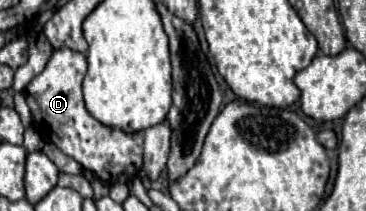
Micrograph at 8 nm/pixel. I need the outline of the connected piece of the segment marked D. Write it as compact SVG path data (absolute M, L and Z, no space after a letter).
M70 48L54 50L44 70L26 86L26 100L34 116L34 128L44 138L54 142L62 152L76 158L82 168L94 172L106 184L130 182L142 168L142 138L144 134L126 134L102 126L84 106L82 74L86 74L86 56L70 52Z

